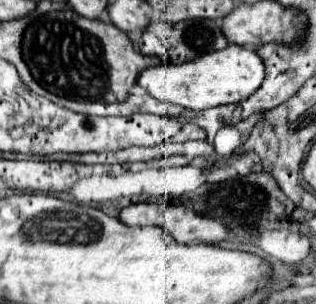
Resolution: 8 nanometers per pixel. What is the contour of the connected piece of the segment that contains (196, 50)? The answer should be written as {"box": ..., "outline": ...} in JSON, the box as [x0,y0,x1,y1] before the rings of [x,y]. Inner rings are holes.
{"box":[135,19,227,63],"outline":[[[187,19],[175,25],[169,23],[149,23],[145,27],[145,31],[141,33],[141,37],[135,41],[135,47],[139,53],[143,55],[159,55],[165,57],[169,63],[183,63],[189,61],[197,55],[203,55],[207,51],[217,51],[227,47],[227,39],[219,29],[219,23],[215,21],[207,21],[207,19]]]}

